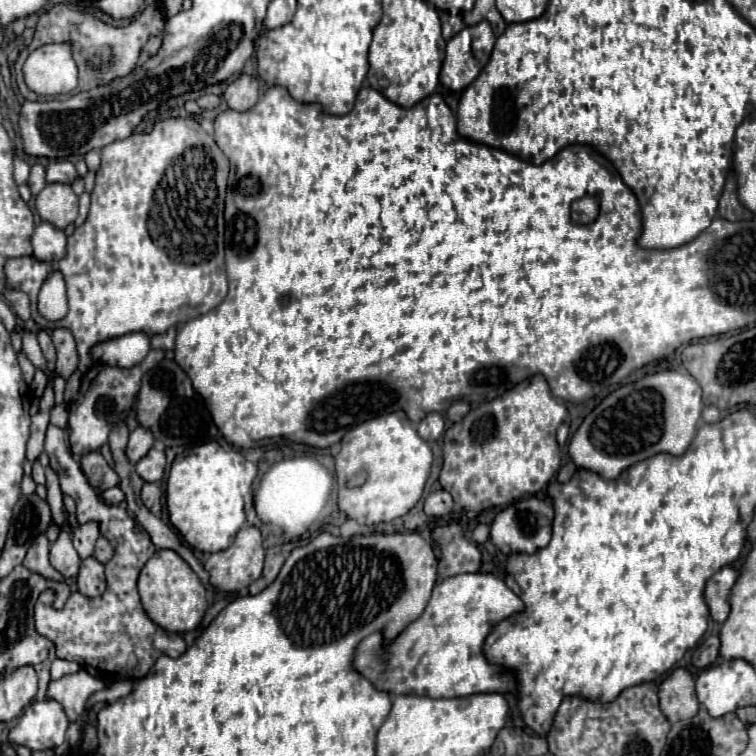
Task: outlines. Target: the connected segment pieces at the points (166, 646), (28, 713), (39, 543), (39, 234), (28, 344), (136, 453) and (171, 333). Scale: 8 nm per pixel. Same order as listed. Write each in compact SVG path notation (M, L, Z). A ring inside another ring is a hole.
M48 425L44 451L50 457L50 467L60 477L62 491L70 495L78 505L76 509L78 521L80 523L98 521L102 537L106 537L114 547L114 557L106 563L106 591L102 597L90 599L90 597L80 597L72 593L64 609L56 611L52 607L54 599L52 597L44 599L44 593L40 593L34 607L36 631L56 645L58 659L68 659L78 663L84 671L102 679L104 683L114 683L122 679L130 679L130 681L142 679L160 655L180 657L186 651L184 639L176 633L168 633L162 627L158 627L144 613L144 607L140 603L136 579L144 563L156 553L156 547L150 541L150 537L140 531L140 527L122 507L106 505L98 497L98 493L90 487L90 483L86 483L86 477L82 475L80 465L72 459L66 447L64 431L60 427Z
M42 699L30 703L18 723L10 729L10 741L26 745L32 751L54 749L64 743L68 729L68 717L64 707L54 699Z
M40 535L38 539L34 539L34 543L30 545L26 559L24 559L24 567L32 573L42 575L44 579L54 579L54 581L64 581L64 577L50 565L48 561L48 549L50 543L46 539L46 535Z
M40 223L32 235L32 247L38 261L58 261L66 255L66 235L50 223Z
M24 331L24 335L22 335L22 353L30 359L30 363L32 363L34 367L46 371L46 375L48 375L48 369L44 367L44 365L46 365L46 359L44 359L44 355L42 355L42 351L40 351L40 345L38 345L38 341L36 341L36 335L30 333L30 331Z
M136 427L130 433L130 441L128 441L128 449L126 455L130 457L132 463L136 463L140 457L144 457L148 453L148 449L154 445L154 435L150 429L146 427Z
M170 327L166 333L160 333L160 335L154 335L152 337L152 349L174 349L174 343L176 343L176 327Z

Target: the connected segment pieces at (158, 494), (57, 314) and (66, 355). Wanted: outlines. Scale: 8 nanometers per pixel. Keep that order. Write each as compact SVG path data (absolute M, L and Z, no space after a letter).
M144 482L142 487L142 503L154 513L160 515L162 511L163 491L161 484Z
M44 283L38 293L38 311L48 321L58 321L66 315L66 287L64 283Z
M54 329L52 331L52 341L54 341L56 353L58 353L56 373L62 375L64 379L68 379L78 365L78 353L76 353L74 337L66 329Z

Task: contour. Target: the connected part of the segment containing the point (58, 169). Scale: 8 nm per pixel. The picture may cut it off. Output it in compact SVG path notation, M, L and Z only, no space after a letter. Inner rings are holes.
M66 159L52 161L46 169L46 181L48 183L68 183L68 185L72 185L76 179L78 179L76 167Z

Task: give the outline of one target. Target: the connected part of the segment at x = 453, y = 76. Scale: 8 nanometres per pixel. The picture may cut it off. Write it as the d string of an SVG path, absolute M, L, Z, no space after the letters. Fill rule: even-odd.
M486 21L454 35L446 45L440 83L450 91L466 89L488 63L492 47L494 33Z

